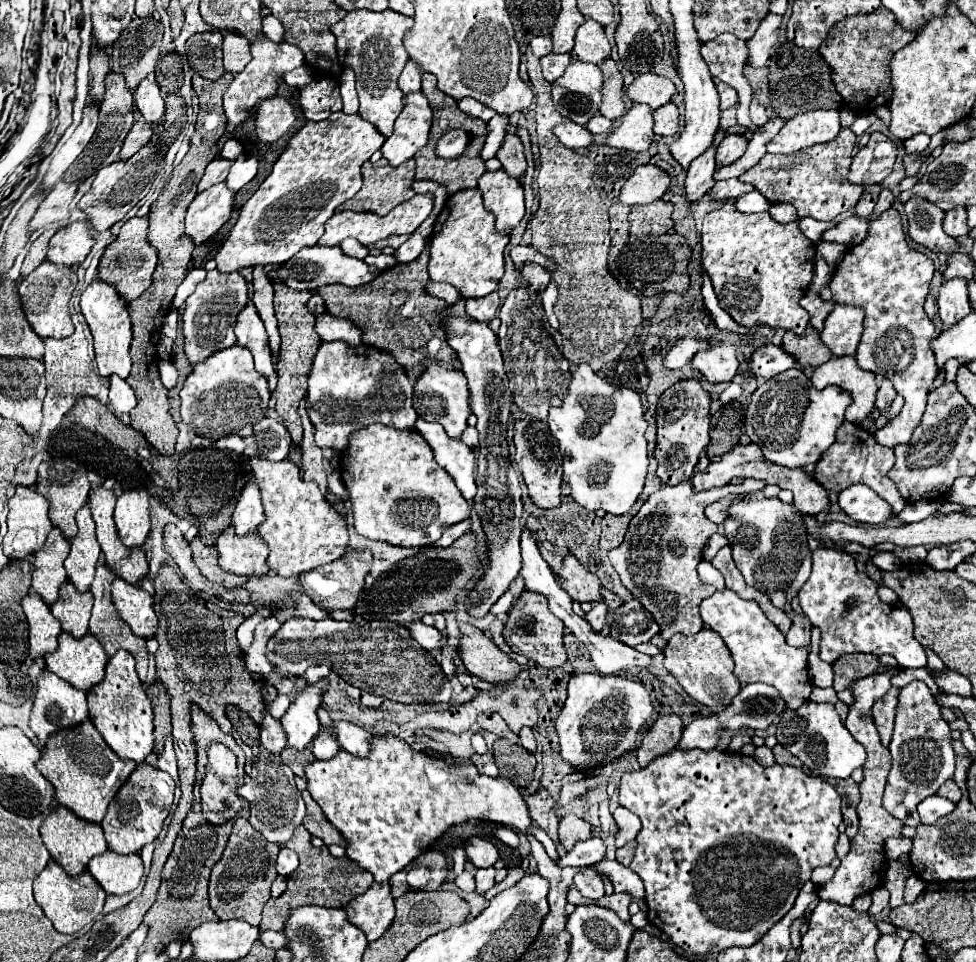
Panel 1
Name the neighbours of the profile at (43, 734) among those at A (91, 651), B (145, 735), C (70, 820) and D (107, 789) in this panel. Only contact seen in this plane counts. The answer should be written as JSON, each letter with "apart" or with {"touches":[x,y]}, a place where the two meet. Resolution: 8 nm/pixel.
{"A":{"touches":[66,680]},"B":{"touches":[87,706]},"C":"apart","D":{"touches":[64,729]}}

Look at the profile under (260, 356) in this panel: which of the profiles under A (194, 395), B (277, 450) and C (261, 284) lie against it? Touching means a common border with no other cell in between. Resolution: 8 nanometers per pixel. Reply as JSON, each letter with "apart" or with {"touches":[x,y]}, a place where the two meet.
{"A":{"touches":[252,360]},"B":"apart","C":{"touches":[264,328]}}

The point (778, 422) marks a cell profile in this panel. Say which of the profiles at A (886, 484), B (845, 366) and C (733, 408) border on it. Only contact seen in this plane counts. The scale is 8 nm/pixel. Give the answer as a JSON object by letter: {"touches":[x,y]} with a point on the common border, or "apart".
{"A":{"touches":[832,443]},"B":{"touches":[840,388]},"C":{"touches":[744,419]}}

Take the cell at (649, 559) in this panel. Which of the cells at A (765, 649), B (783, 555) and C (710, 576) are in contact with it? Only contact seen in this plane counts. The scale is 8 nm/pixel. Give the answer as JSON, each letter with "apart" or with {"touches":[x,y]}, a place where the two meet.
{"A":{"touches":[699,609]},"B":{"touches":[751,492]},"C":{"touches":[700,579]}}

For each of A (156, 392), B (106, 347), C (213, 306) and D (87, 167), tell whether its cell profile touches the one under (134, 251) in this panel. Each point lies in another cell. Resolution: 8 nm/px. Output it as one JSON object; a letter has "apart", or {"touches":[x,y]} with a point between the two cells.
{"A":{"touches":[156,261]},"B":{"touches":[114,288]},"C":"apart","D":"apart"}

